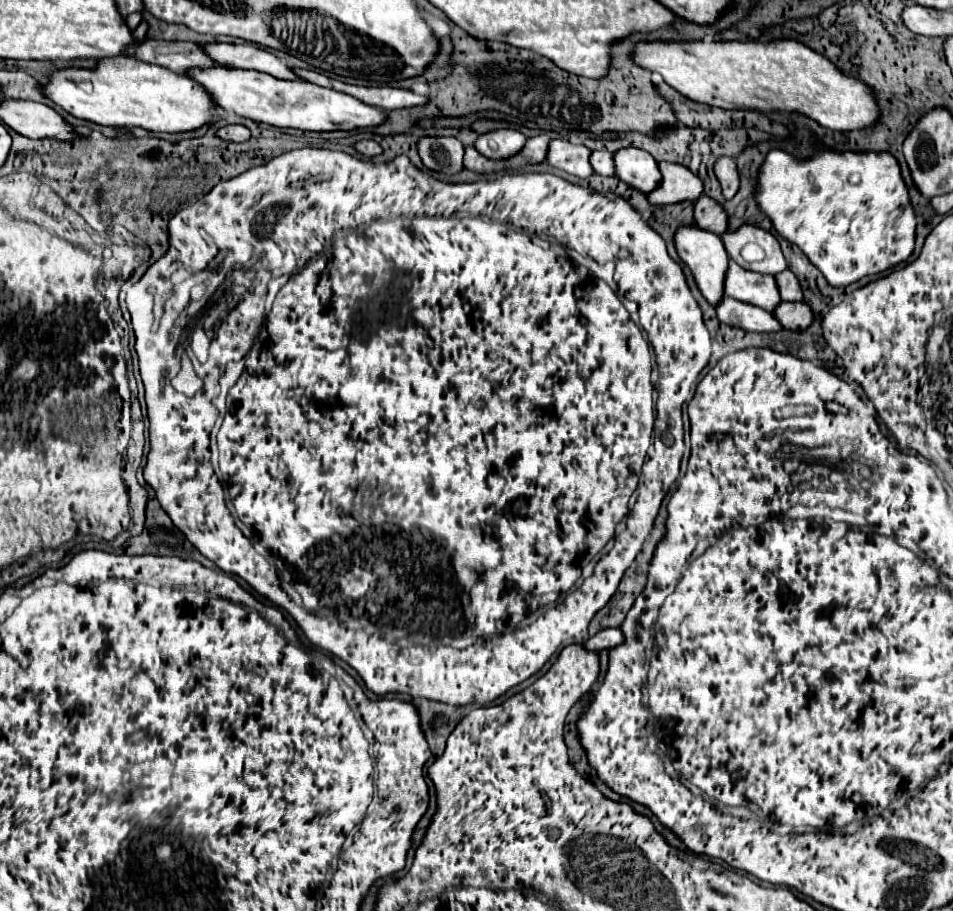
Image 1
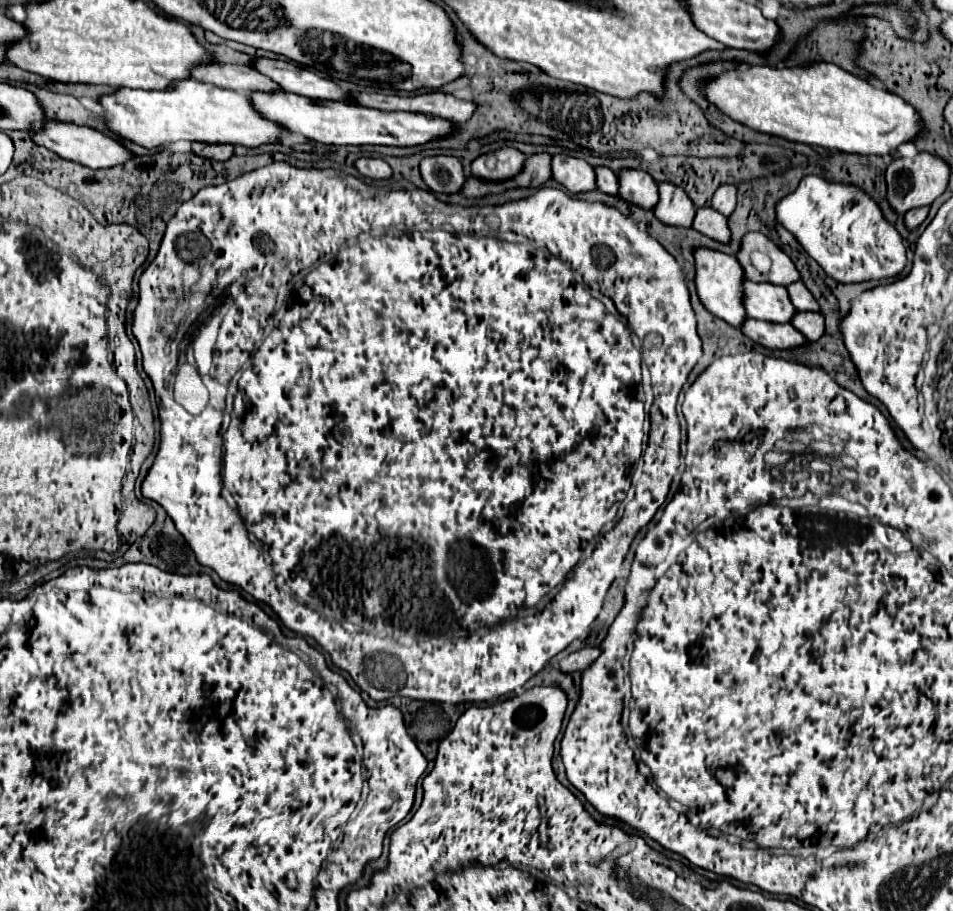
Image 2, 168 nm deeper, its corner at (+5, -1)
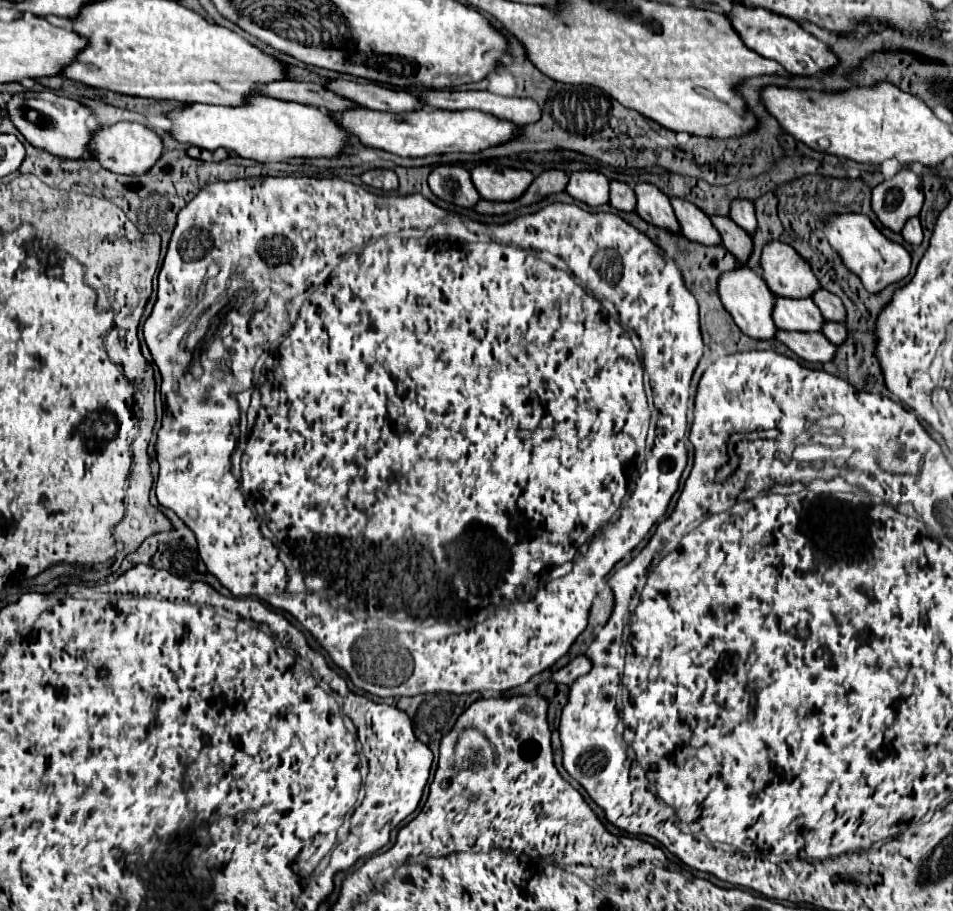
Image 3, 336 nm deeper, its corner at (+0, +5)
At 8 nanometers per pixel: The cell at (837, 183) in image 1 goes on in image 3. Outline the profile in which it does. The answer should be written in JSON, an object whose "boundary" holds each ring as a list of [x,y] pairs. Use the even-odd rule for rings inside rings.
{"boundary":[[[842,214],[832,216],[826,224],[826,238],[836,252],[840,252],[844,264],[862,280],[864,288],[870,294],[882,292],[886,286],[900,282],[908,276],[910,270],[910,254],[898,246],[896,242],[888,240],[868,216],[864,214]]]}

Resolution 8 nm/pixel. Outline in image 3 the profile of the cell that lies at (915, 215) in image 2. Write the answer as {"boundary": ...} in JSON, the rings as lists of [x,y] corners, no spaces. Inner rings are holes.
{"boundary":[[[916,216],[910,218],[910,222],[906,222],[906,226],[902,230],[902,236],[912,246],[920,246],[922,244],[922,238],[924,238],[922,236],[922,226],[920,226],[920,220]]]}

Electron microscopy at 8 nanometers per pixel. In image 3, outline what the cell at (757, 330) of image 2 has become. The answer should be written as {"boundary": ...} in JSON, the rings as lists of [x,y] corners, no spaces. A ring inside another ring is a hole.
{"boundary":[[[778,330],[776,338],[808,362],[832,362],[836,358],[836,346],[824,334],[786,334],[786,330]]]}

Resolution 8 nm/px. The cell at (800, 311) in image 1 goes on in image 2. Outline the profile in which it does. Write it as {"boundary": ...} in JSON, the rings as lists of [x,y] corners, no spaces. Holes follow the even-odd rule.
{"boundary":[[[795,312],[795,316],[791,318],[791,324],[809,342],[819,340],[825,332],[825,322],[823,322],[823,316],[819,312]]]}

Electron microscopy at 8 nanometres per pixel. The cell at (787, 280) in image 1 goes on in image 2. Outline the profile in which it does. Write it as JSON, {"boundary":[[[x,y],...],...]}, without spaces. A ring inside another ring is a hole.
{"boundary":[[[801,280],[789,284],[789,286],[787,286],[787,292],[789,292],[789,298],[791,298],[791,302],[793,302],[793,306],[795,306],[797,310],[801,310],[801,312],[803,312],[803,310],[813,310],[813,312],[819,310],[817,302],[813,300],[811,292],[805,288],[805,284],[803,284]]]}

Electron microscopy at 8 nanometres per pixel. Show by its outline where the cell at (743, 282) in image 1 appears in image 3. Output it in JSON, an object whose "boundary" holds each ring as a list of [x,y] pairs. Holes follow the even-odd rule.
{"boundary":[[[776,298],[772,318],[776,326],[786,332],[822,332],[826,322],[812,298]]]}

